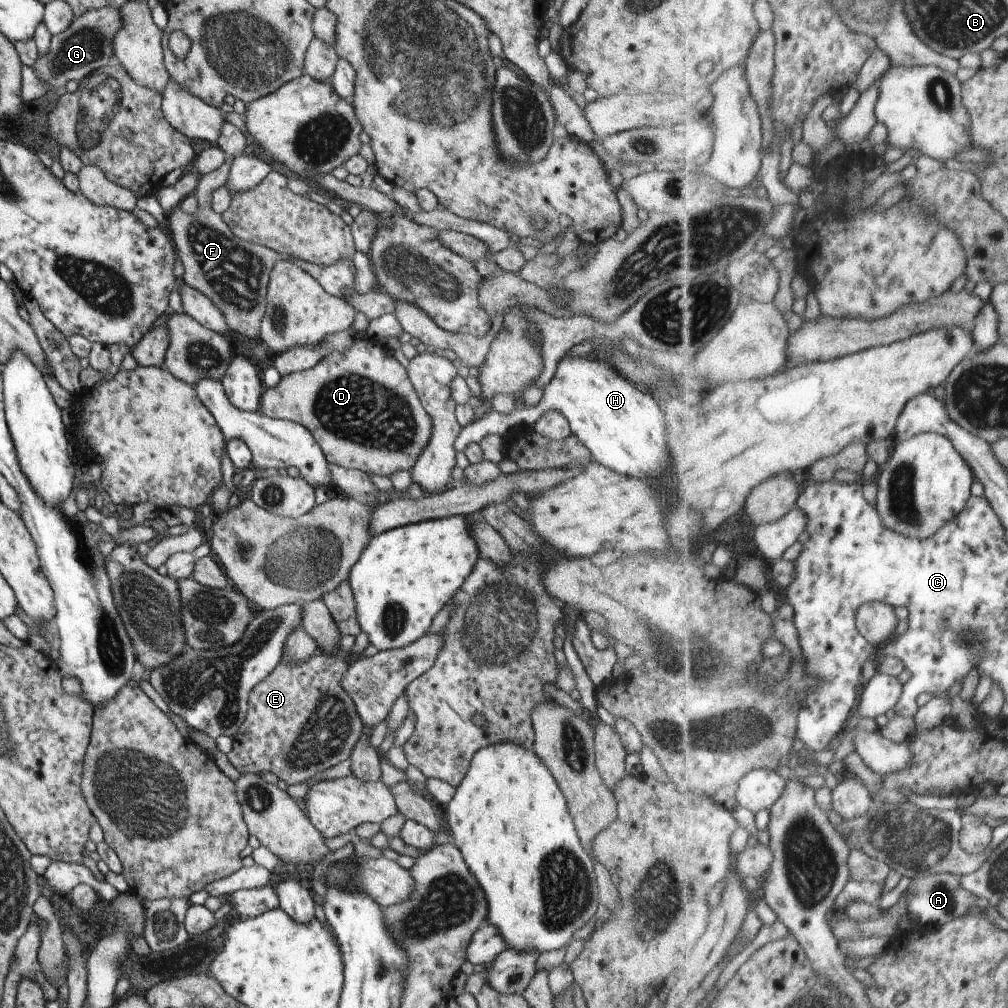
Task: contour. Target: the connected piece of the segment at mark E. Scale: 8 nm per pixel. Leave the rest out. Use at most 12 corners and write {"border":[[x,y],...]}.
{"border":[[350,659],[283,660],[251,688],[226,754],[239,773],[309,783],[363,724]]}

